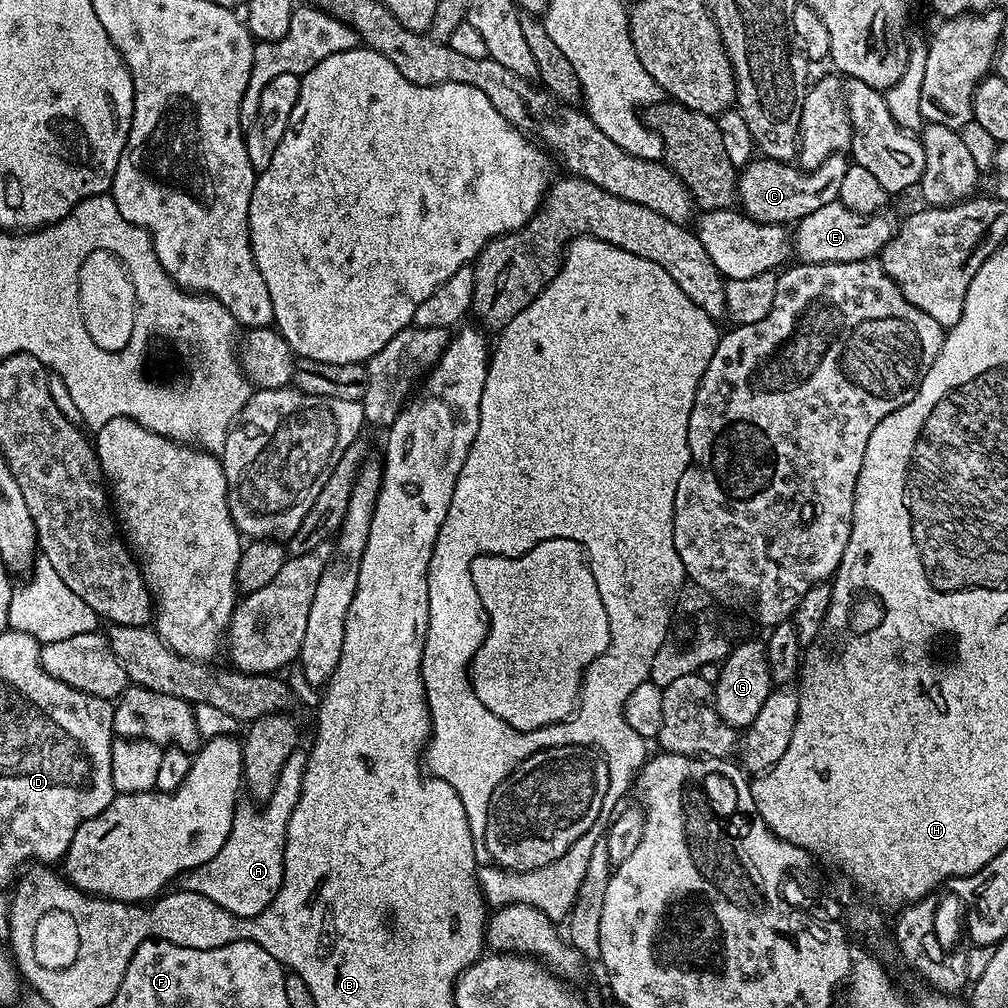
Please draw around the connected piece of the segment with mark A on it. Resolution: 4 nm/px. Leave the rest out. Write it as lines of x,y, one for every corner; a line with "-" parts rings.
285,770
278,778
271,797
256,808
237,807
230,834
225,836
222,850
200,868
193,868
183,877
183,887
190,892
201,892
218,906
235,916
257,916
270,906
284,881
284,843
290,814
300,795
300,776

